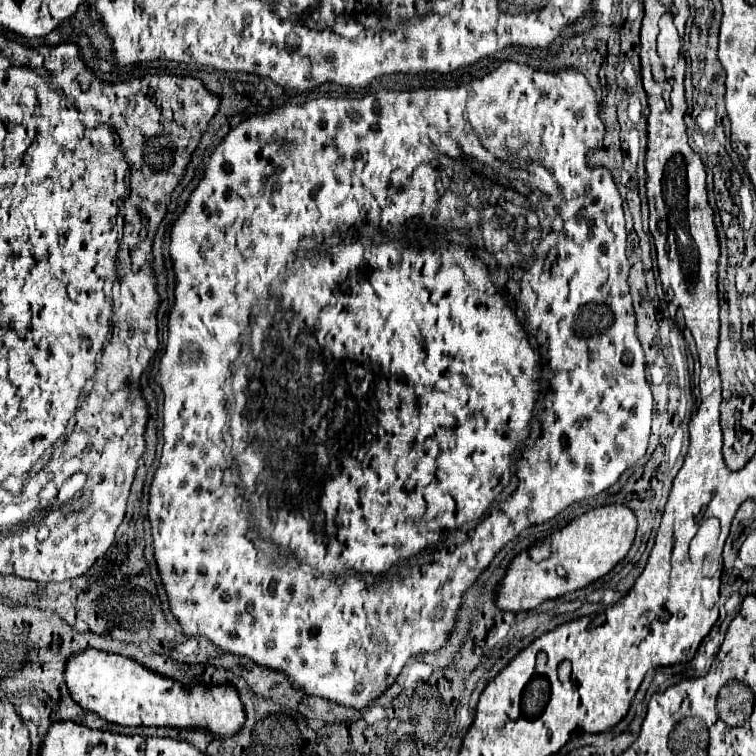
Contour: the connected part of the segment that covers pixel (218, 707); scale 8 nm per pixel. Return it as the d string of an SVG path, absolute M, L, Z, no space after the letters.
M88 647L66 659L64 681L70 697L86 711L100 715L102 719L128 727L196 727L204 725L214 735L226 739L244 725L244 707L234 687L202 687L184 689L178 681L162 677L142 663L118 653L106 653Z

